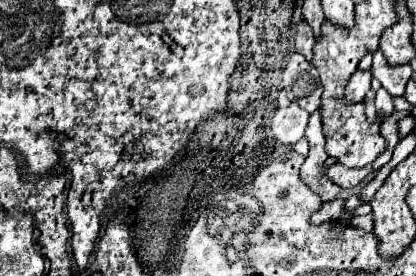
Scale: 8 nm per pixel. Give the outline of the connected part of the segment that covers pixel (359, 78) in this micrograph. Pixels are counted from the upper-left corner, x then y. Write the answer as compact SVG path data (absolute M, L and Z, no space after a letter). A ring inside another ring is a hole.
M358 69L350 77L350 81L348 81L346 89L344 89L346 101L348 103L362 103L364 101L364 95L368 93L368 89L370 89L370 71L360 71Z

